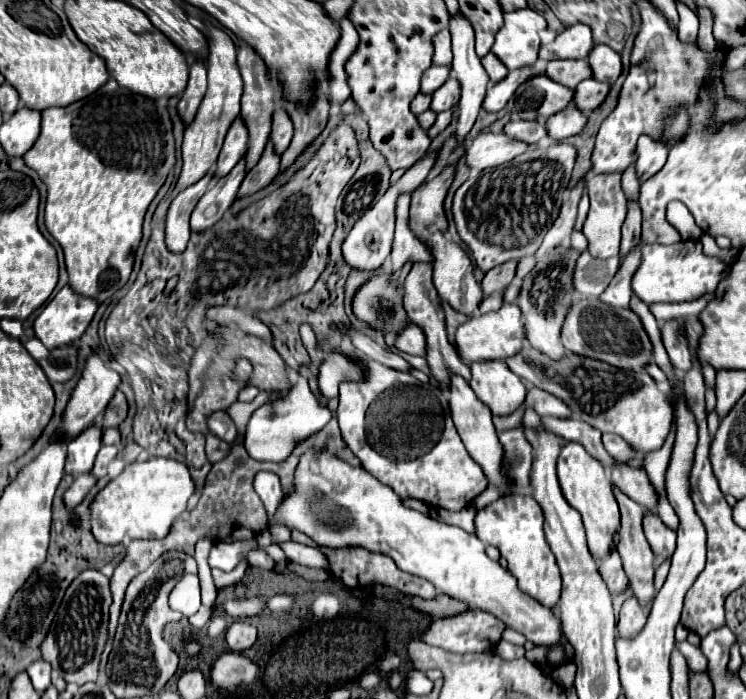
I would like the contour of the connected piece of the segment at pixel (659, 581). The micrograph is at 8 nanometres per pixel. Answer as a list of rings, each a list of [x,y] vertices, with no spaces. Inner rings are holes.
[[[665,558],[657,564],[657,570],[655,570],[655,588],[657,590],[663,586],[663,582],[667,578],[667,572],[669,572],[669,558]]]

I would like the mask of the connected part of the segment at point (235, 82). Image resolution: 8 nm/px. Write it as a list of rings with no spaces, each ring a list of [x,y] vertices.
[[[205,20],[203,24],[209,30],[209,36],[207,36],[207,40],[209,40],[209,56],[207,56],[209,88],[199,106],[199,112],[195,114],[193,122],[189,122],[189,126],[185,128],[183,170],[181,170],[179,182],[175,186],[177,192],[181,192],[181,188],[185,184],[193,184],[193,180],[199,180],[205,172],[209,172],[209,168],[213,168],[213,164],[217,162],[217,156],[221,152],[221,144],[229,130],[229,124],[239,116],[239,102],[241,102],[241,94],[243,94],[243,78],[241,78],[241,72],[237,66],[235,42],[231,40],[231,36],[225,30],[213,26],[209,20]]]

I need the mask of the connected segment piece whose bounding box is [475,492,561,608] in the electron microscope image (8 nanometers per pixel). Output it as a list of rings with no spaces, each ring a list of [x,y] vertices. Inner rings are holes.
[[[503,494],[499,500],[477,510],[475,534],[495,548],[509,562],[509,572],[517,578],[517,584],[525,594],[537,602],[553,608],[561,596],[561,576],[555,556],[543,534],[543,512],[531,494]]]

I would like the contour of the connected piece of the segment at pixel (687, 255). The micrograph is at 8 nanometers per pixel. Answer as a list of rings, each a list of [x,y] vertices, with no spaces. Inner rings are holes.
[[[683,240],[671,246],[663,244],[645,244],[641,268],[633,276],[633,292],[651,302],[689,302],[697,300],[707,292],[713,292],[717,284],[729,274],[729,266],[715,256],[703,254],[699,240]]]

